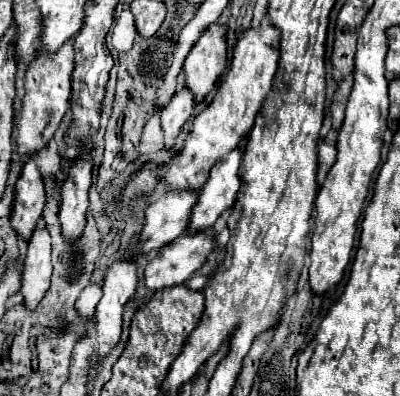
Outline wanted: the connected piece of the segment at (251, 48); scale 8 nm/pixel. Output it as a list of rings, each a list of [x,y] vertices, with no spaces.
[[[262,18],[258,28],[250,26],[248,30],[242,32],[232,50],[230,70],[224,76],[224,82],[218,86],[212,104],[194,118],[192,130],[186,136],[182,152],[176,154],[164,168],[156,168],[154,164],[140,168],[122,192],[124,204],[130,204],[130,200],[134,200],[136,196],[154,192],[154,186],[158,186],[158,182],[162,180],[168,180],[170,188],[174,190],[202,188],[202,184],[208,180],[210,168],[220,158],[224,158],[224,154],[236,150],[246,140],[246,134],[254,124],[254,116],[258,114],[262,102],[270,92],[270,84],[278,64],[278,36],[280,36],[278,28],[274,28],[274,24],[270,24],[268,18]]]

